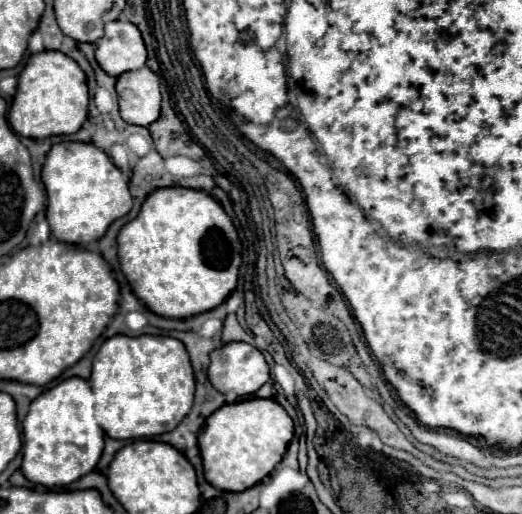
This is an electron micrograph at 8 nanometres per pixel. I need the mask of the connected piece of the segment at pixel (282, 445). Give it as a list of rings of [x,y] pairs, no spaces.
[[[249,398],[235,404],[225,404],[207,418],[199,434],[205,480],[219,490],[243,492],[259,484],[283,460],[291,440],[293,420],[275,400]]]

